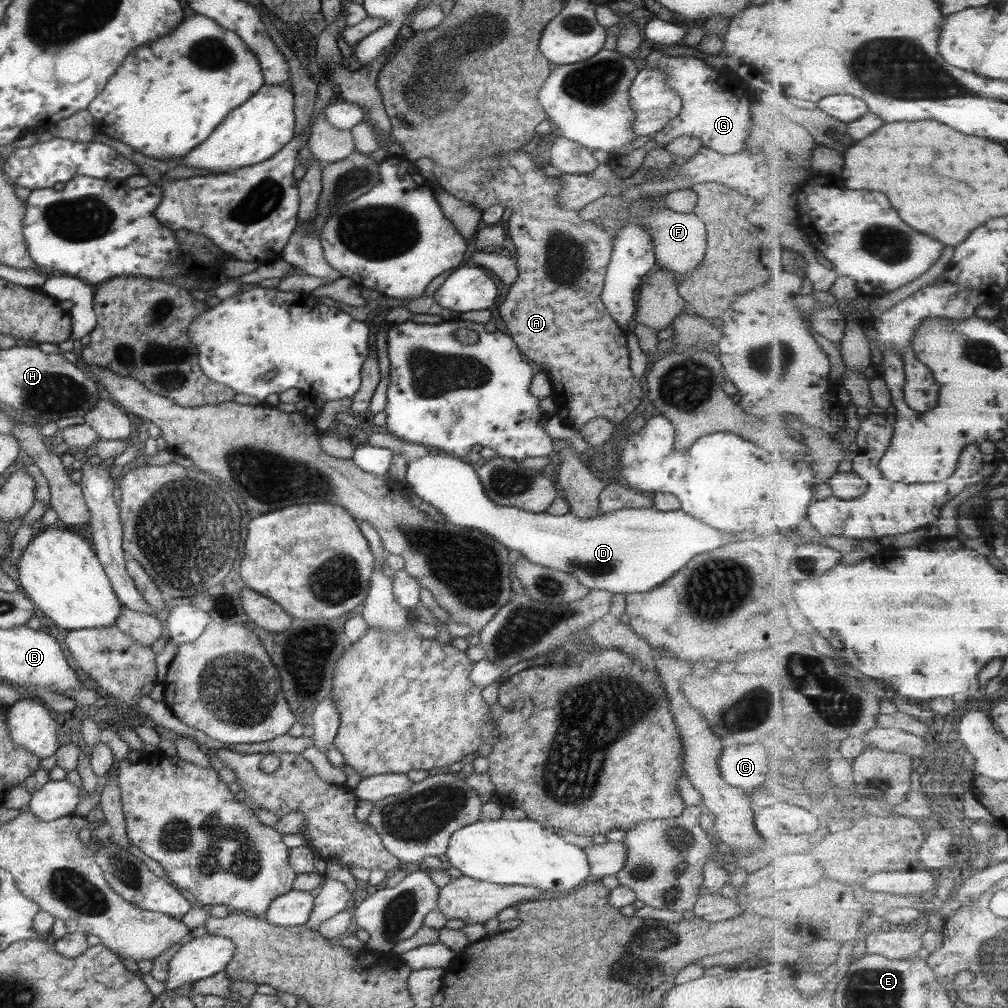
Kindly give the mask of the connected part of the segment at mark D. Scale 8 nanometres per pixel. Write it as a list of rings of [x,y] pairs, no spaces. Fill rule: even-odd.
[[[429,452],[419,459],[413,459],[406,464],[406,483],[411,496],[417,504],[430,504],[437,509],[445,520],[457,526],[475,528],[494,538],[499,544],[509,550],[517,550],[534,565],[541,565],[554,571],[572,574],[588,589],[606,590],[613,594],[647,593],[667,578],[673,572],[681,570],[691,558],[703,552],[711,552],[727,542],[731,542],[731,534],[719,532],[716,528],[685,514],[680,509],[673,511],[659,511],[651,508],[621,508],[615,512],[598,514],[591,518],[578,518],[567,513],[553,516],[545,512],[533,514],[513,507],[503,507],[493,504],[483,494],[483,487],[477,478],[475,470],[449,456],[439,456]]]

